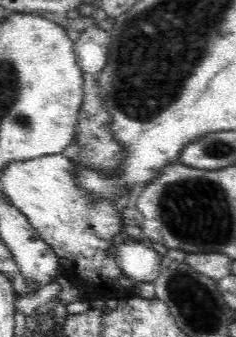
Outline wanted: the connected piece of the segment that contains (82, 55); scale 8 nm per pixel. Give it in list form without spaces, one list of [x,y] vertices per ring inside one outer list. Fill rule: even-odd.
[[[99,26],[83,30],[74,43],[78,65],[85,74],[99,75],[108,61],[110,32]]]

